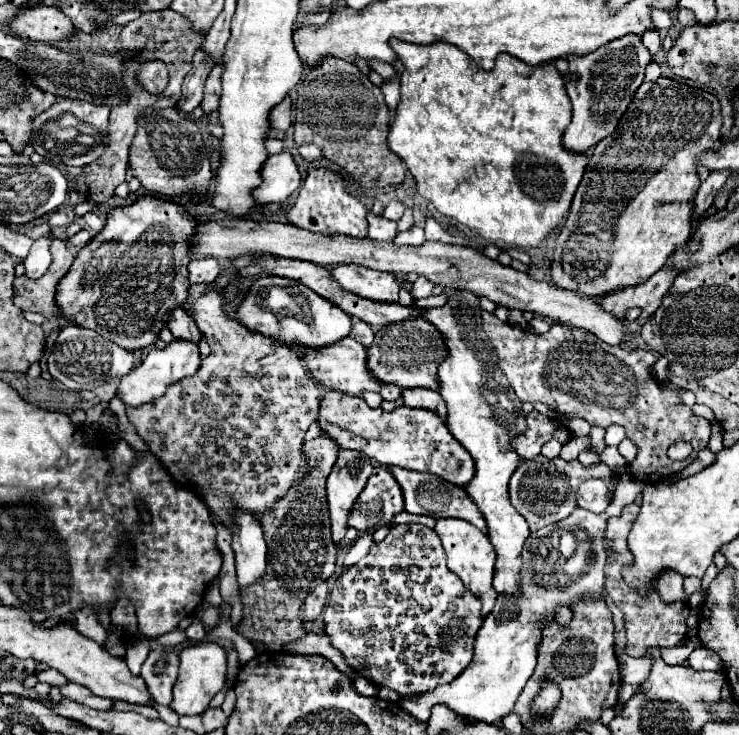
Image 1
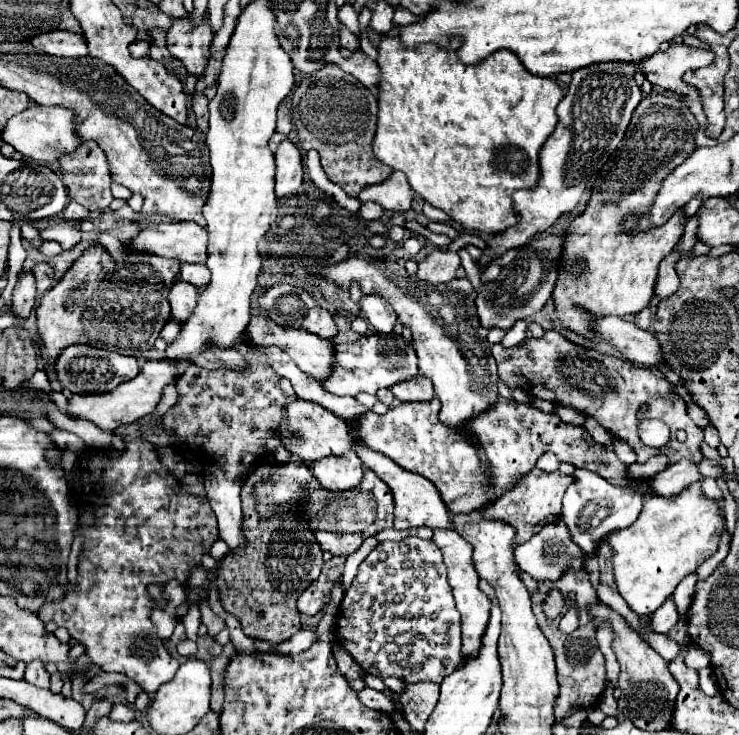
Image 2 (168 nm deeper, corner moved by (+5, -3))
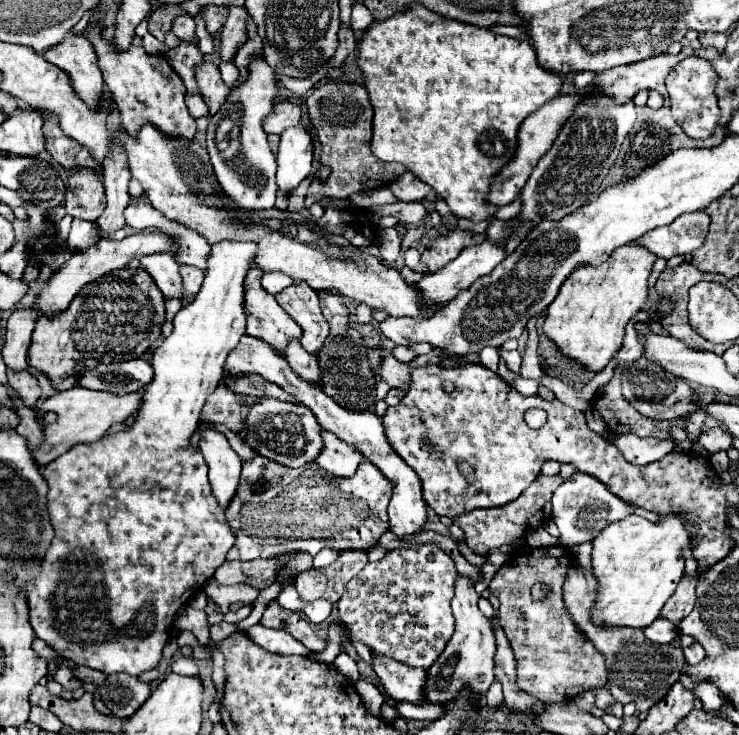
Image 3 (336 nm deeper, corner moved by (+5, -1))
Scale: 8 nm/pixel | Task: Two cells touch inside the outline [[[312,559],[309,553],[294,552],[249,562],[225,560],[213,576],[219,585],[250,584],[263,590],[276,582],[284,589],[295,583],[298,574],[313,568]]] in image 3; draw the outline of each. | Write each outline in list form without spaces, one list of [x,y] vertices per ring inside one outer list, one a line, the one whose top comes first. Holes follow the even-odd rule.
[[[305,552],[284,553],[275,556],[275,559],[283,562],[283,567],[275,580],[276,583],[280,583],[281,589],[295,583],[298,574],[313,568],[313,556]]]
[[[259,558],[249,562],[225,560],[213,574],[219,585],[250,584],[263,590],[272,585],[283,567],[281,560]]]

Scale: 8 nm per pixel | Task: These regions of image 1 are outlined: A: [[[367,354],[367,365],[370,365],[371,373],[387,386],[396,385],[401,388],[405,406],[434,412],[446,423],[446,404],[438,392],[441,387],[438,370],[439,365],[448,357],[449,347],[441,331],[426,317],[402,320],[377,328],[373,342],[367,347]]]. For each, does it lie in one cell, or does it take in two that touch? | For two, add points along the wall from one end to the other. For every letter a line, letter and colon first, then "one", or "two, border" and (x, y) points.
A: two, border (402, 389), (427, 387), (437, 392)

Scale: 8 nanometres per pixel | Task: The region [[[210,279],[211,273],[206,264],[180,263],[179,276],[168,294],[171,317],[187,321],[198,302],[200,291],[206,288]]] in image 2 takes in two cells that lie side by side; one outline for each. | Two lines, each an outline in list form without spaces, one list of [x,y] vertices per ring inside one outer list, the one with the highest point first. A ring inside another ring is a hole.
[[[180,263],[179,277],[201,291],[210,282],[211,273],[206,264]]]
[[[177,276],[168,294],[171,317],[181,322],[187,321],[191,310],[194,310],[195,304],[198,302],[199,296],[200,291],[195,285],[191,285]]]

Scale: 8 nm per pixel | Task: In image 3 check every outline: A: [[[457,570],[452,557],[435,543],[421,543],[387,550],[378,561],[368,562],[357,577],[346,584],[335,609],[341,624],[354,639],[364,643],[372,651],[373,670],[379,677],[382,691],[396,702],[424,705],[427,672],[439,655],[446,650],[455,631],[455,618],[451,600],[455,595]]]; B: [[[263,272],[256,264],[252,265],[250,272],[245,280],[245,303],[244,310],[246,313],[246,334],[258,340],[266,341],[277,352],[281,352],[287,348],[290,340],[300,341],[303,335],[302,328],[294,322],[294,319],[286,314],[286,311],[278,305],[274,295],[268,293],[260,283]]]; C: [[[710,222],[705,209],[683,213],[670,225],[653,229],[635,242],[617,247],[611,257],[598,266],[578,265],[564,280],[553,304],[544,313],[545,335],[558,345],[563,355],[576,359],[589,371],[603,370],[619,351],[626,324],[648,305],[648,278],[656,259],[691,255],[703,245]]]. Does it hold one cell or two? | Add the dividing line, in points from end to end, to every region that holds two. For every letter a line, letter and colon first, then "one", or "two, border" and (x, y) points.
A: two, border (373, 654), (380, 653), (406, 665), (422, 668), (426, 672)
B: one
C: two, border (635, 241), (646, 248), (658, 257)

